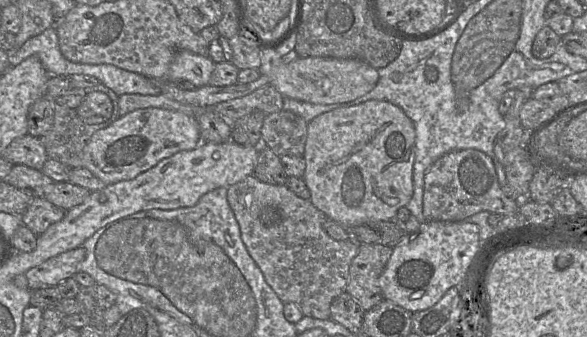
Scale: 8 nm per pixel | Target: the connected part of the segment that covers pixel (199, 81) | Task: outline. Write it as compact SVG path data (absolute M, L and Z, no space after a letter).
M179 50L170 64L165 79L173 83L186 80L195 87L202 87L209 84L214 68L215 63L209 56L201 56L188 50Z

